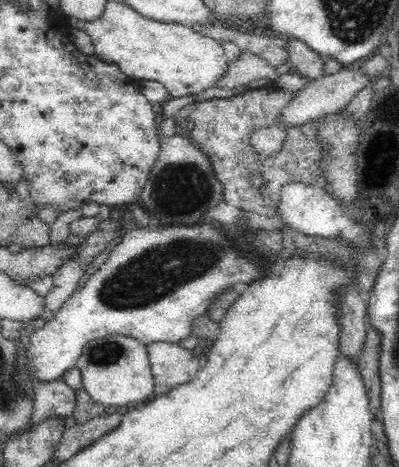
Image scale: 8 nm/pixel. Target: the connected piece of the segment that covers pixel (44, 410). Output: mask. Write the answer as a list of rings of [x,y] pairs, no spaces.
[[[62,378],[44,382],[34,380],[33,413],[28,428],[32,428],[52,417],[70,416],[74,410],[75,391],[71,389]]]

